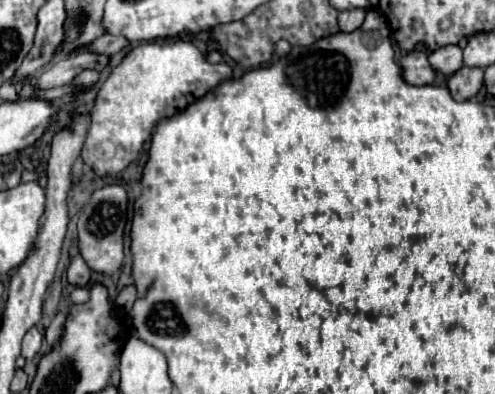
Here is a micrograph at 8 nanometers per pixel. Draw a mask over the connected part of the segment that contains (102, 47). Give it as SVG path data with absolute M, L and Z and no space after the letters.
M102 35L100 39L96 39L94 43L90 43L88 51L98 51L98 53L108 53L108 55L116 55L120 53L124 47L128 47L130 41L126 37L116 37L116 35Z

